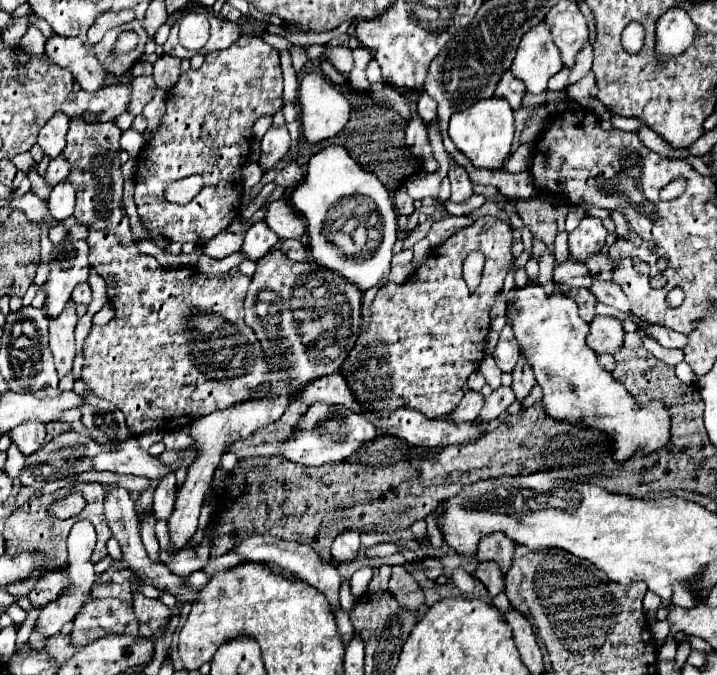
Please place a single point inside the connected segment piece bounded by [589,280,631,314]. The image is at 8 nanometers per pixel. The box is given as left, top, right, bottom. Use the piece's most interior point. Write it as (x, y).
(607, 292)

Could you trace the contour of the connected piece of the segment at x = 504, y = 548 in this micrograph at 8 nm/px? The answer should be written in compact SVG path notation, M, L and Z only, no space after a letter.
M487 534L481 538L479 548L477 548L477 560L495 560L505 574L511 566L511 556L513 556L513 542L505 538L505 534Z

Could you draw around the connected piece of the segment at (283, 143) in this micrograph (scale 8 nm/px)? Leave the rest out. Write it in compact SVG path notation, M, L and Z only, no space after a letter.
M271 126L261 140L261 168L269 170L279 158L283 158L289 150L291 138L287 126Z

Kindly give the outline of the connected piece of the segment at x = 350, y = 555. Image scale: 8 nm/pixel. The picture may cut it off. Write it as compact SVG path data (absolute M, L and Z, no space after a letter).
M343 530L333 540L333 546L331 546L331 554L339 562L353 560L357 556L357 550L359 550L359 532L357 530Z

